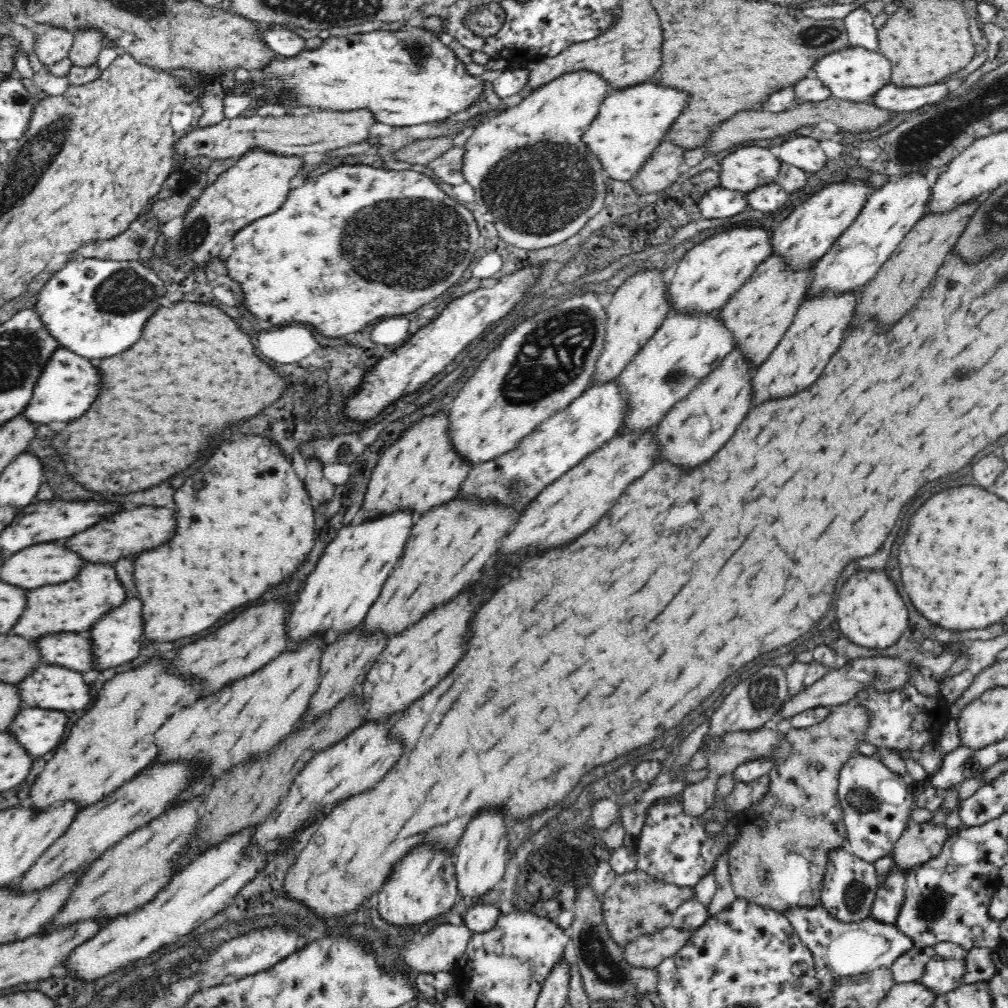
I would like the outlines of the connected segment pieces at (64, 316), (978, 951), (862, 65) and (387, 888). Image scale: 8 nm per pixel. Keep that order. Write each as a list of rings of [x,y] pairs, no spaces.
[[[86,258],[82,262],[68,262],[60,272],[56,272],[44,288],[38,292],[36,312],[44,322],[48,334],[60,342],[60,346],[70,348],[72,352],[94,360],[94,358],[110,358],[128,350],[142,334],[146,320],[158,308],[158,298],[164,296],[163,280],[140,260],[100,260]]]
[[[974,947],[965,954],[965,971],[962,984],[974,984],[989,980],[997,972],[997,949]]]
[[[850,46],[819,58],[814,67],[814,76],[829,88],[831,97],[866,103],[871,102],[876,92],[880,92],[885,84],[892,83],[890,64],[890,61],[877,50]]]
[[[418,844],[408,852],[404,860],[392,870],[392,876],[384,882],[378,894],[380,916],[388,923],[400,926],[424,924],[440,914],[447,913],[458,896],[458,885],[452,854],[434,848],[432,844]]]

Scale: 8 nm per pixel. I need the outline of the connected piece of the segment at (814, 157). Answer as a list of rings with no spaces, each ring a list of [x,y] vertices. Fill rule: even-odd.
[[[798,137],[784,141],[780,146],[780,160],[805,172],[816,173],[829,159],[818,139]]]

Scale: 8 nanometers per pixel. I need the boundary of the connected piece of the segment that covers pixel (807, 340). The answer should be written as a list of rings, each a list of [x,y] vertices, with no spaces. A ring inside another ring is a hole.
[[[860,290],[848,291],[839,295],[820,293],[805,299],[778,346],[752,376],[752,390],[758,402],[796,394],[808,388],[822,374],[824,366],[842,344],[844,332],[848,330],[854,316],[859,292]]]

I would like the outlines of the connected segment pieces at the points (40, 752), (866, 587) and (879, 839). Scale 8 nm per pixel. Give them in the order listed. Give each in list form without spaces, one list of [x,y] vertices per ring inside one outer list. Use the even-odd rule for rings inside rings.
[[[28,708],[16,714],[16,720],[10,724],[12,732],[20,746],[30,752],[30,756],[44,756],[54,750],[66,734],[68,718],[64,712]]]
[[[866,568],[850,576],[850,580],[846,580],[846,584],[840,588],[836,596],[836,614],[840,630],[848,636],[850,642],[869,649],[882,650],[893,645],[908,626],[906,606],[888,574]]]
[[[862,753],[851,756],[840,769],[837,795],[846,825],[846,847],[866,862],[874,863],[878,858],[888,856],[900,835],[912,823],[908,821],[916,805],[912,787],[876,756]]]

